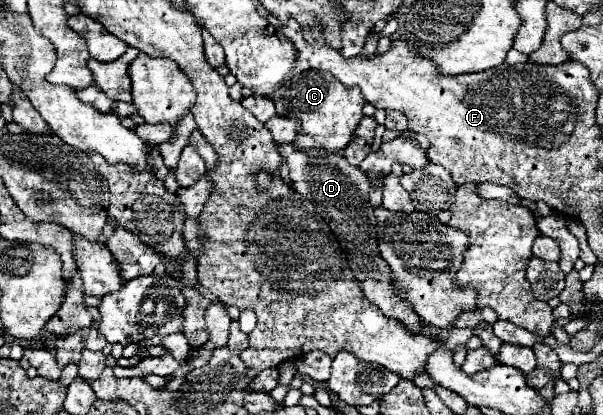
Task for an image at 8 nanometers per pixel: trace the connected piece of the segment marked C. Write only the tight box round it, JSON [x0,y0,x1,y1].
[274,70,364,152]

